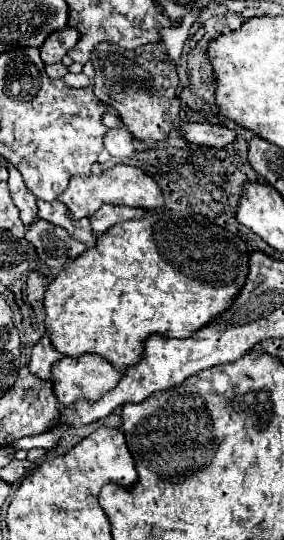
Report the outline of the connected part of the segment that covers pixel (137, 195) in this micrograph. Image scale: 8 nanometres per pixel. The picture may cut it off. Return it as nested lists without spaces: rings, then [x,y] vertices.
[[[123,164],[113,166],[111,170],[105,170],[101,176],[75,174],[69,180],[67,190],[63,194],[59,194],[57,200],[67,206],[67,212],[71,218],[91,216],[101,208],[101,204],[125,204],[131,208],[145,208],[149,212],[163,206],[163,196],[161,196],[157,182],[151,176],[147,176],[143,170],[139,170],[135,166],[123,166]]]

